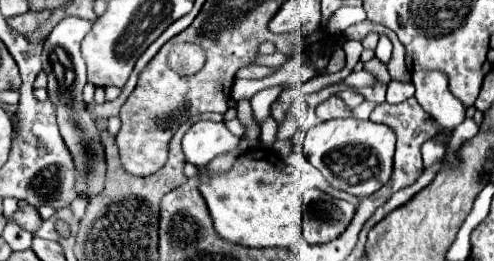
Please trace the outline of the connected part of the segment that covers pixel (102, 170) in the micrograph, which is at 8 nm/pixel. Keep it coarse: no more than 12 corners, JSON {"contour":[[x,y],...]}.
{"contour":[[62,19],[42,65],[76,193],[100,195],[106,155],[82,99],[80,43],[94,21]]}

